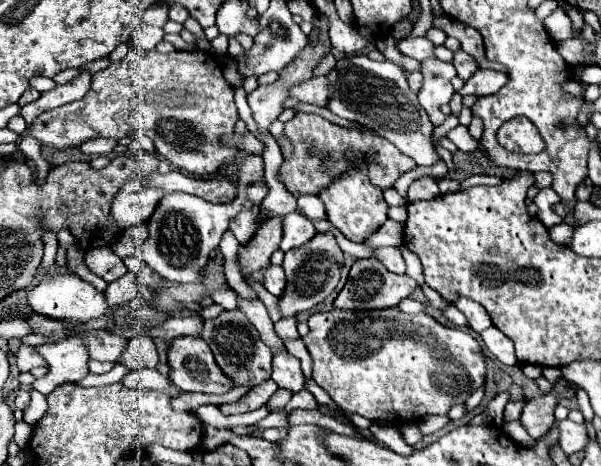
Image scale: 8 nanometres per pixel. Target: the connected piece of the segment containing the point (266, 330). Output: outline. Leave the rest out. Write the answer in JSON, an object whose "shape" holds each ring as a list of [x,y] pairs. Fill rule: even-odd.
{"shape":[[[237,295],[237,305],[239,305],[239,309],[247,315],[247,319],[257,327],[259,337],[265,339],[265,343],[273,349],[273,353],[281,351],[283,341],[275,335],[273,323],[271,323],[271,319],[269,319],[269,313],[267,313],[263,301],[261,301],[261,299],[243,299],[243,297]]]}

